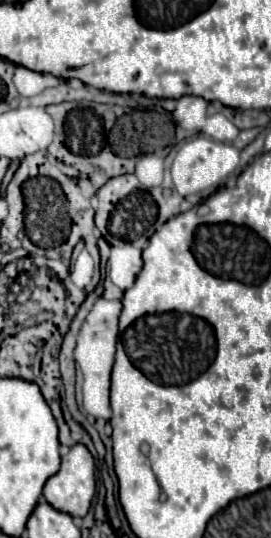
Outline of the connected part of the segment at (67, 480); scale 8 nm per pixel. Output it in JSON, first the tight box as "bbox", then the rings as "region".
{"bbox":[43,444,95,518],"region":[[[83,444],[73,446],[61,458],[61,470],[45,482],[43,496],[55,510],[65,512],[73,518],[83,518],[89,512],[91,500],[95,496],[95,464],[93,464],[93,456],[89,454],[89,450]]]}

